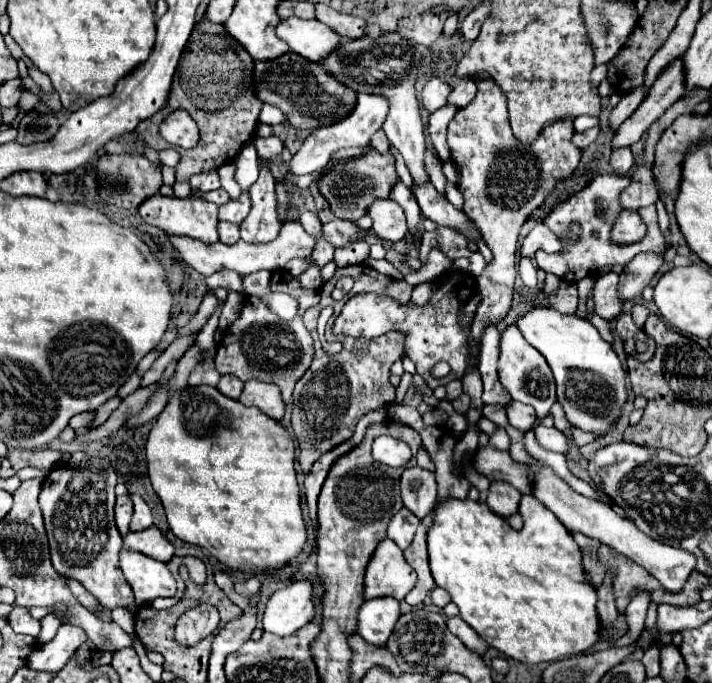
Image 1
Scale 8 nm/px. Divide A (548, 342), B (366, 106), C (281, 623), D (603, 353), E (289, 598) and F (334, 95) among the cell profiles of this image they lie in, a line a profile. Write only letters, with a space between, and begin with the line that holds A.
A D
B
C E
F

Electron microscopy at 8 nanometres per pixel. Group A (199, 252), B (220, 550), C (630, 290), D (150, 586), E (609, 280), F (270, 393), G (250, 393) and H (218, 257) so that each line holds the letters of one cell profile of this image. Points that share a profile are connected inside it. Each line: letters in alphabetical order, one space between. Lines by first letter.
A H
B
C
D
E
F G

